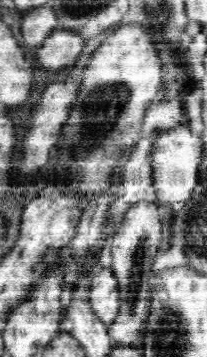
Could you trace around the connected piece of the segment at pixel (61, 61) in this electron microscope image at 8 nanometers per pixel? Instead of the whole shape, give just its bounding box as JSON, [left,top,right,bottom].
[36,30,87,70]

